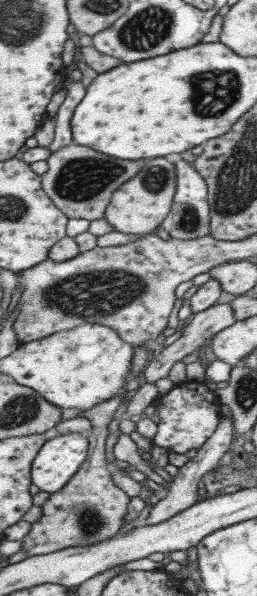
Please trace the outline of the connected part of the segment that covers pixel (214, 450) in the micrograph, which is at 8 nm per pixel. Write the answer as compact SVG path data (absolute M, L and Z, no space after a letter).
M219 412L219 420L217 421L215 430L211 433L211 436L207 441L197 450L196 455L192 459L178 469L178 473L173 477L173 481L166 492L164 498L154 500L154 505L150 509L148 517L144 519L139 525L152 525L154 523L160 523L166 521L166 519L180 514L184 509L196 504L197 499L197 485L202 476L212 470L217 465L217 461L224 458L227 454L228 447L232 440L233 423L231 420L225 417L221 417Z

